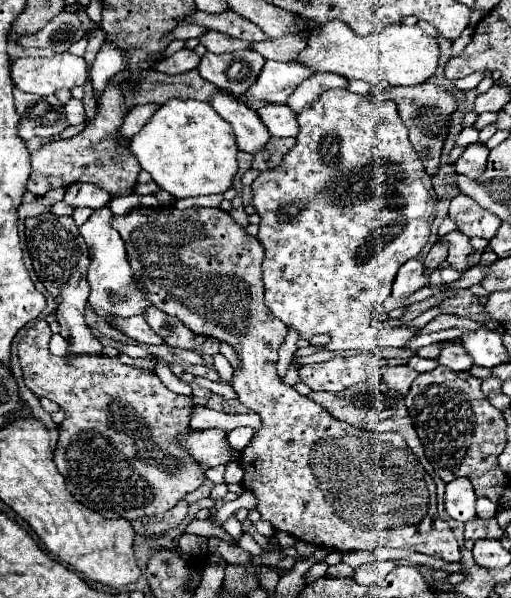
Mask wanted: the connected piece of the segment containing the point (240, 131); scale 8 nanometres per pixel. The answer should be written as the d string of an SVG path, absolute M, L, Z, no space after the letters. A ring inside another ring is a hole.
M217 91L213 95L213 99L209 99L209 105L227 123L231 123L235 137L237 137L237 145L239 145L241 151L255 153L271 139L265 125L259 119L257 111L253 111L245 103L237 101L233 95L229 95L225 91Z

